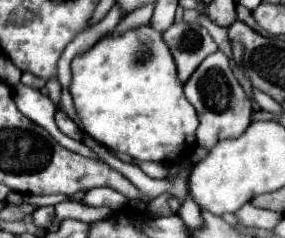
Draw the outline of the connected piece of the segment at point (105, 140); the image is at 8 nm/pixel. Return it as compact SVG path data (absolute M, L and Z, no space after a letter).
M151 23L125 31L121 35L107 33L87 51L79 53L71 63L71 85L69 93L73 97L75 113L83 125L85 133L89 133L97 143L105 147L127 153L137 161L159 161L171 163L177 161L183 151L195 145L197 137L197 113L193 105L183 95L183 85L179 81L175 59L163 41L163 33L153 29Z

